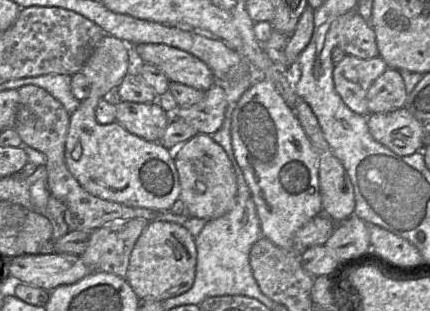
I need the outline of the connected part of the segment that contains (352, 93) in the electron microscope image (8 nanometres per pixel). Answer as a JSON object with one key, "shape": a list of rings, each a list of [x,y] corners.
{"shape":[[[345,55],[334,66],[334,88],[349,109],[368,117],[367,92],[371,84],[388,68],[380,56],[365,60]]]}

